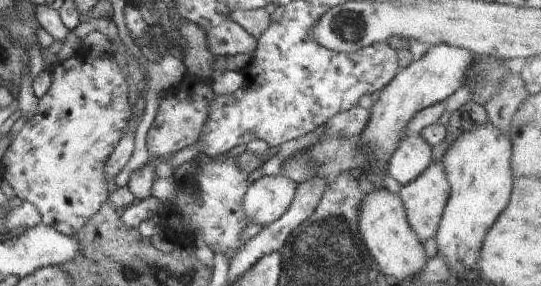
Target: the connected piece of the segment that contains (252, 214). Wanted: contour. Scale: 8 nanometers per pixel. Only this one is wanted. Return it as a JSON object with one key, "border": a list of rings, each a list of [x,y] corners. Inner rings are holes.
{"border":[[[283,172],[277,176],[258,176],[243,196],[245,216],[251,218],[251,223],[261,226],[271,224],[287,212],[297,185],[295,180],[291,180]]]}

